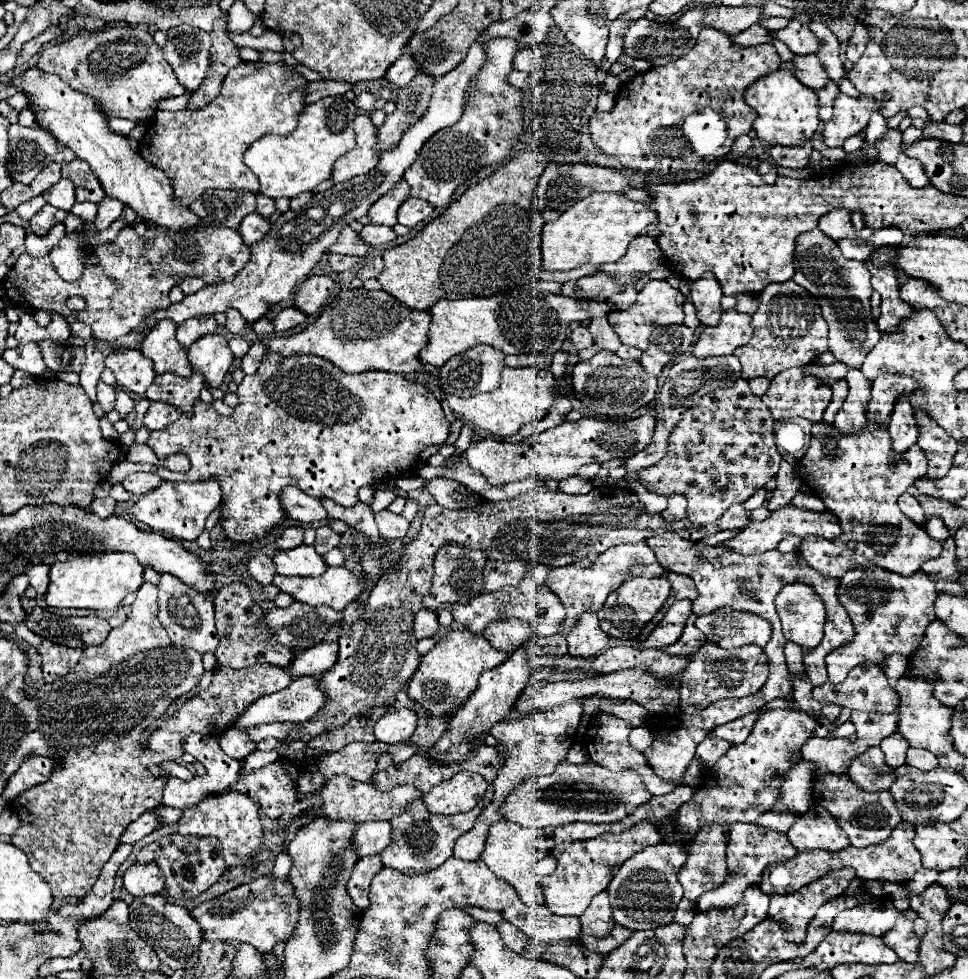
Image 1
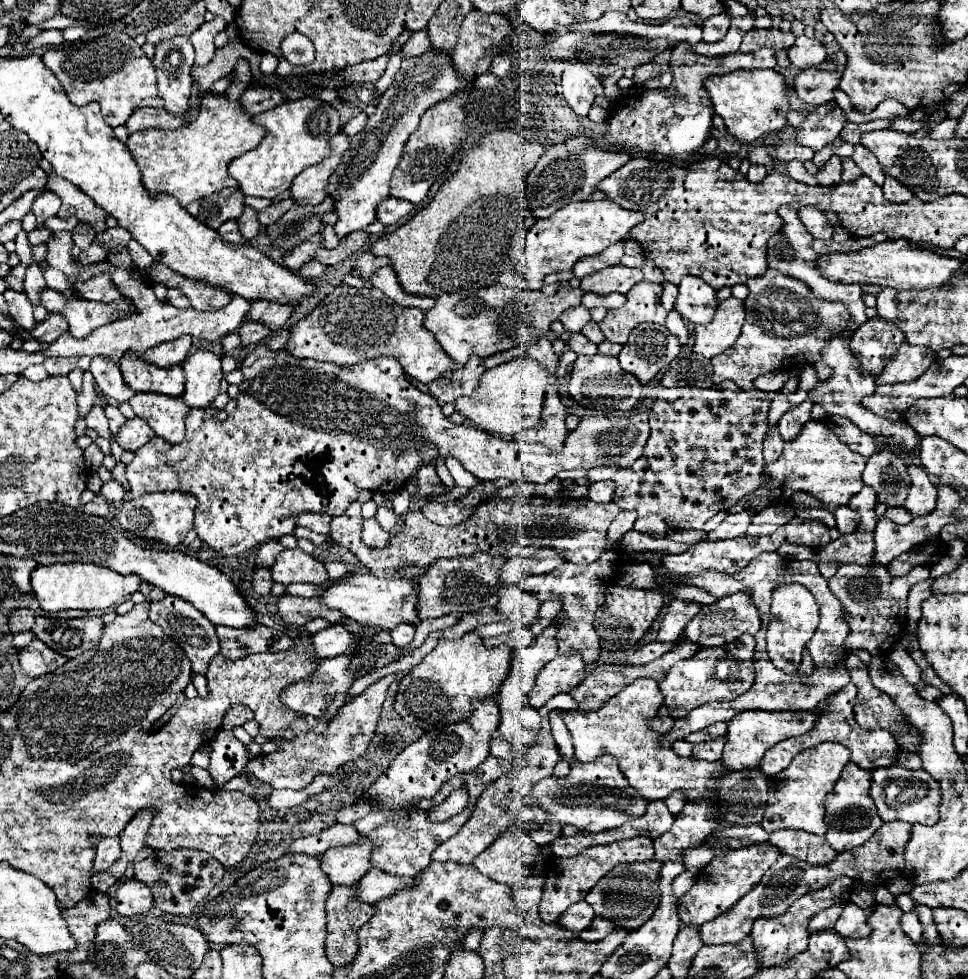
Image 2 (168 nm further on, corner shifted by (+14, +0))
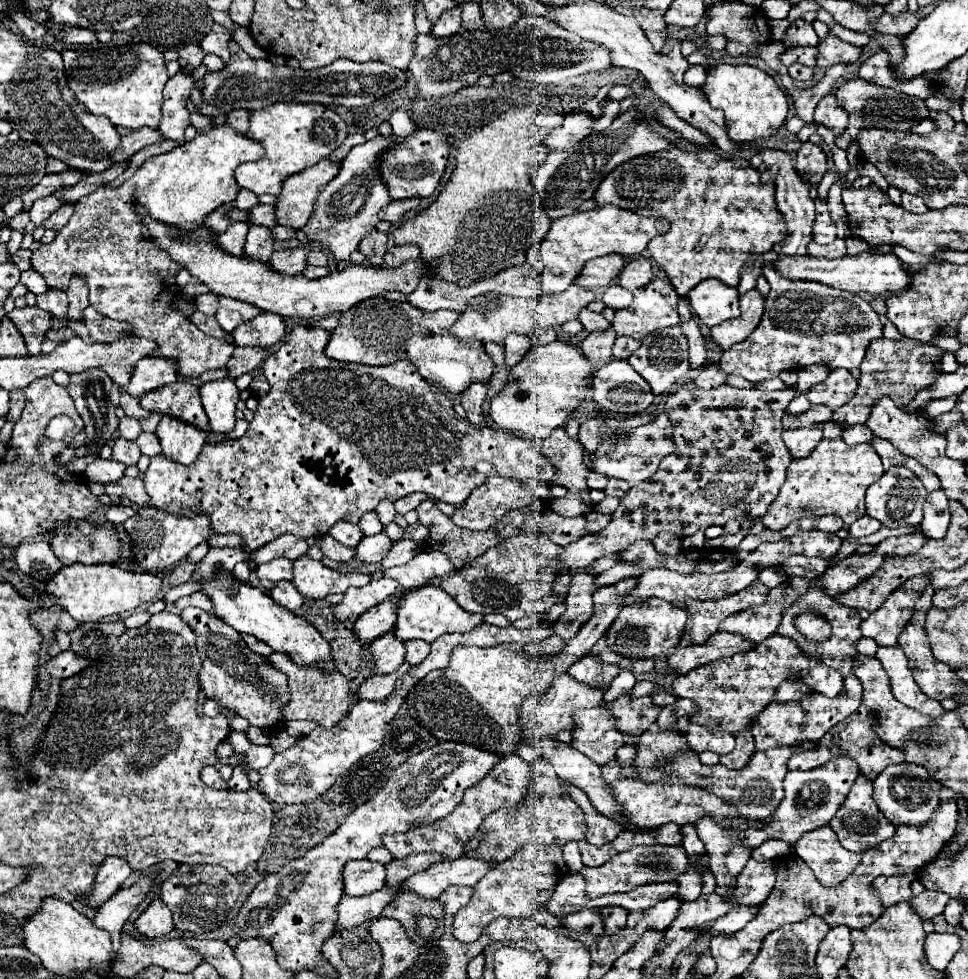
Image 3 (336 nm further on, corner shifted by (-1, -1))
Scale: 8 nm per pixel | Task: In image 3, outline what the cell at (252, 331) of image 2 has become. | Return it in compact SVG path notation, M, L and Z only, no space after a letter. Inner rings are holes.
M235 347L227 369L229 369L229 377L239 377L243 373L253 371L263 359L265 359L265 351L263 347Z

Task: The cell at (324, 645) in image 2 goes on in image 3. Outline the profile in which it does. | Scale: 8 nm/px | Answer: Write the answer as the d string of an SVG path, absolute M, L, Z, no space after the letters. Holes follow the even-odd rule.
M391 599L379 603L365 611L353 625L353 635L359 643L373 643L377 637L389 633L395 623L395 613L391 613Z

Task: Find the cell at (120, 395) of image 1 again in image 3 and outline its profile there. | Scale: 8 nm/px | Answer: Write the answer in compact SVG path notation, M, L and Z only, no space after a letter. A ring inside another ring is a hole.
M123 417L119 419L119 427L117 427L119 435L123 437L129 437L129 439L137 439L139 433L141 433L141 423L135 419L135 417Z

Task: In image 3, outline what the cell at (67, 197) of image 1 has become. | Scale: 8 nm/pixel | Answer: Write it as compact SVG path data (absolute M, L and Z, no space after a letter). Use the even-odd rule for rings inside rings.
M63 203L55 213L51 213L51 217L49 217L49 219L45 219L45 221L43 221L43 227L45 227L45 229L53 229L53 231L63 229L63 227L67 225L67 221L71 219L73 209L75 209L75 207L73 207L71 203Z

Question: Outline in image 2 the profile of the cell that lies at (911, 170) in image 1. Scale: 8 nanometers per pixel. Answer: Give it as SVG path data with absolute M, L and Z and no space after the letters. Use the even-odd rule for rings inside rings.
M886 178L886 182L884 182L882 190L884 190L884 196L886 196L886 200L888 200L888 202L904 204L904 202L908 202L908 200L912 200L912 198L914 198L914 194L912 194L912 192L908 192L908 188L906 188L906 186L902 186L902 184L900 184L898 180L894 180L894 178Z

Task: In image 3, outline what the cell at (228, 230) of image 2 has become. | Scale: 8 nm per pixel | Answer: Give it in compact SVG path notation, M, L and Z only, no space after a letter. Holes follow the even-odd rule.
M233 223L233 225L223 233L223 235L217 237L217 241L219 241L219 245L223 245L223 249L227 249L229 253L243 255L247 229L249 229L247 223Z

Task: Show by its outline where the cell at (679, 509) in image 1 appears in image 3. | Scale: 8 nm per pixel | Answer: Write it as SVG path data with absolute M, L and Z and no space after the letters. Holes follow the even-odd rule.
M659 533L653 539L653 545L663 555L671 555L671 553L679 553L681 551L681 539L677 539L673 533Z

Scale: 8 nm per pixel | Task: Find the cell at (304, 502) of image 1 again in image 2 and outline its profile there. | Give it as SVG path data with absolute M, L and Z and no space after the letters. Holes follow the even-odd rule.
M304 512L298 516L298 526L304 526L304 528L310 528L312 532L318 532L318 534L328 534L330 528L330 516L328 514L312 514L312 512Z

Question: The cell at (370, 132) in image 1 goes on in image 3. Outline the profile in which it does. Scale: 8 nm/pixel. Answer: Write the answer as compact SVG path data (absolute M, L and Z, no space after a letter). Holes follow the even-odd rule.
M325 157L311 169L287 177L287 181L283 183L283 193L275 203L279 223L285 227L303 229L303 225L315 211L313 207L321 187L325 187L339 173L339 167L341 163Z

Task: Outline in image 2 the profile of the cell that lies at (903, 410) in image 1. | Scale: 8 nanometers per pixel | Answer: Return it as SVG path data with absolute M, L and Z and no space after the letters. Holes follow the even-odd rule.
M890 446L880 448L880 452L868 458L862 482L876 492L878 504L884 504L886 508L902 506L908 496L908 488L912 486L902 458Z

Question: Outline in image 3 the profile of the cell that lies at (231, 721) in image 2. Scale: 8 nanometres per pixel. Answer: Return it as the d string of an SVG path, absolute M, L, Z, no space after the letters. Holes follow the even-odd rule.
M189 607L181 611L181 619L197 635L197 651L203 659L203 667L199 671L199 683L205 695L237 711L237 715L245 717L253 727L271 731L273 727L283 723L279 709L289 701L287 679L281 673L267 669L265 657L251 653L251 649L247 649L241 635L235 629L231 629L227 623L219 621L219 617L209 615L207 611L197 607Z

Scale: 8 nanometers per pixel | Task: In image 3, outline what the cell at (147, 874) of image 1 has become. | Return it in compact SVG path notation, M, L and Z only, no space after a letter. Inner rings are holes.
M153 897L149 907L135 921L135 927L145 937L151 937L151 939L161 937L161 935L165 935L165 933L169 933L173 929L171 909L159 897Z

